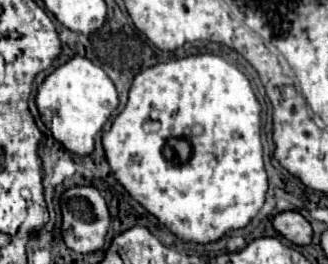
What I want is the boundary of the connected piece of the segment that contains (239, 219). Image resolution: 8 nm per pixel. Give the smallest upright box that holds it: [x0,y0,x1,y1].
[103,55,267,243]

